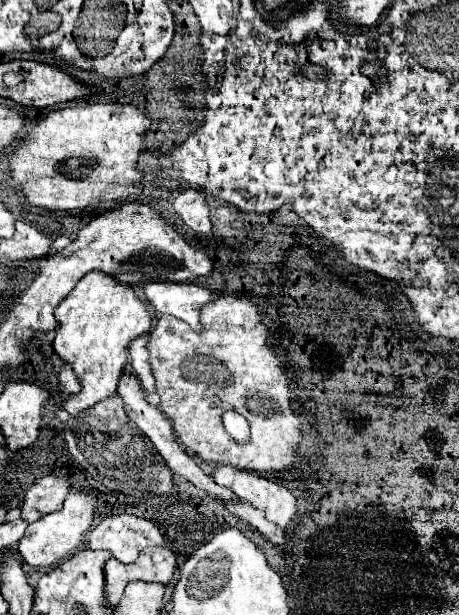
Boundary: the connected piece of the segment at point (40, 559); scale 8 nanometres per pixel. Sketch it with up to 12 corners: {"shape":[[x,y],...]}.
{"shape":[[70,488],[60,510],[28,524],[18,542],[34,568],[80,550],[94,498]]}

